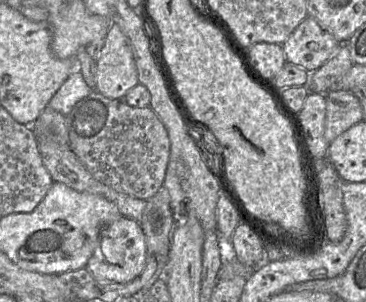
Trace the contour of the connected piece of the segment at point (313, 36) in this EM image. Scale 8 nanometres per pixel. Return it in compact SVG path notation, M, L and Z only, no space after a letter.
M307 16L281 45L286 62L314 72L328 61L339 44L345 43L339 43L316 19Z

